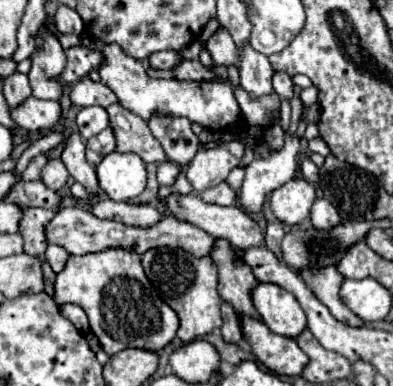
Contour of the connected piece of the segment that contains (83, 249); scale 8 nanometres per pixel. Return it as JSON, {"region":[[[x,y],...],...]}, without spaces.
{"region":[[[60,208],[56,216],[46,224],[44,228],[46,242],[62,246],[68,254],[88,254],[88,252],[100,252],[104,248],[128,248],[134,250],[136,254],[144,254],[148,248],[160,248],[160,246],[170,246],[170,248],[184,248],[192,256],[208,256],[214,238],[208,236],[204,230],[178,220],[170,212],[164,212],[160,222],[148,228],[140,226],[126,226],[114,220],[100,220],[92,216],[88,210],[82,208]]]}

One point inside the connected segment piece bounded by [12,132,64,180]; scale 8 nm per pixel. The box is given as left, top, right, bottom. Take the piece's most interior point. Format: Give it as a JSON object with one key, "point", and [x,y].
{"point":[48,141]}

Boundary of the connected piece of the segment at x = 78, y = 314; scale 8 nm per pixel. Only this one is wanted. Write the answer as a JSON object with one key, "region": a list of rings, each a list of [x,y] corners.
{"region":[[[62,304],[62,306],[60,306],[60,314],[62,314],[66,320],[70,320],[70,322],[76,326],[78,332],[86,334],[86,332],[90,330],[90,328],[88,328],[88,318],[86,318],[86,314],[84,314],[84,310],[82,310],[80,306],[76,306],[76,304]]]}

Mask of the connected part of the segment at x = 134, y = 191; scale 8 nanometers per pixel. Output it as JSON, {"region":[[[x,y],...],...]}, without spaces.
{"region":[[[110,152],[96,166],[98,184],[112,200],[132,200],[146,188],[146,168],[134,152]]]}

